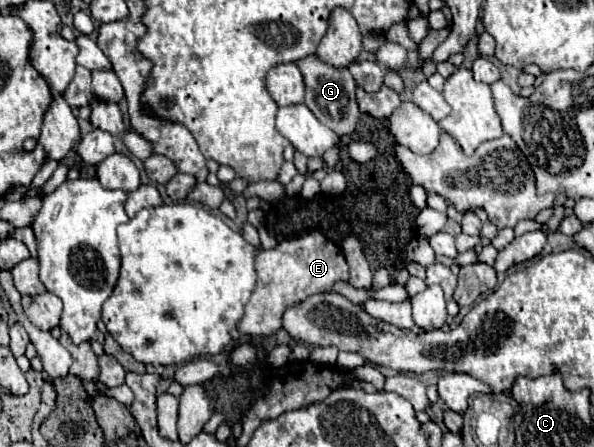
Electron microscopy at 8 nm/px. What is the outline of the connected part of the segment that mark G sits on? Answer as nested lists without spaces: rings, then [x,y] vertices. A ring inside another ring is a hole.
[[[308,55],[304,59],[296,61],[298,69],[302,71],[304,77],[304,85],[306,85],[306,97],[304,103],[310,107],[310,111],[314,111],[316,119],[320,123],[324,123],[326,127],[330,127],[334,133],[342,135],[350,135],[356,127],[356,121],[360,117],[358,105],[356,105],[356,81],[350,75],[350,71],[338,69],[334,65],[324,63],[322,59],[318,59],[318,55]]]

